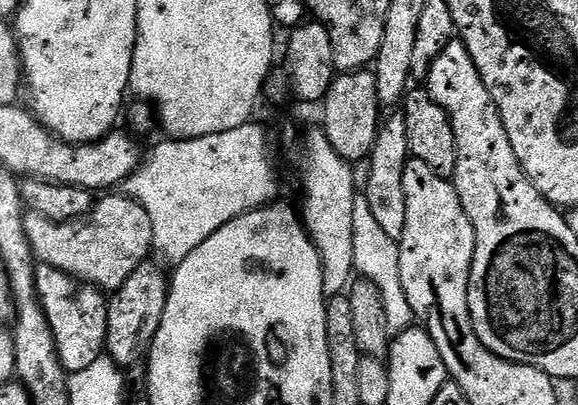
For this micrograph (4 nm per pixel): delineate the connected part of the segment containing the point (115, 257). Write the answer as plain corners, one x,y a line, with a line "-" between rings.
106,195
106,197
97,202
94,208
90,210
86,216
81,217
78,221
65,221
64,223
56,223
55,221
50,221
46,217
42,217
39,213
27,212
25,214
26,218
26,234
30,240
30,246
34,249
35,258
42,265
51,265
56,267
60,271
69,273
73,275
77,280
88,284
88,285
97,285
99,289
103,291
113,291
118,289
124,283
124,279
128,279
128,275
132,275
132,271
136,271
136,267
143,265
146,260
151,256
153,247
154,247
154,236
152,235
152,219
148,219
148,211
144,211
144,207
139,201
134,201
131,197
125,195
117,195
118,197
110,197
114,195

